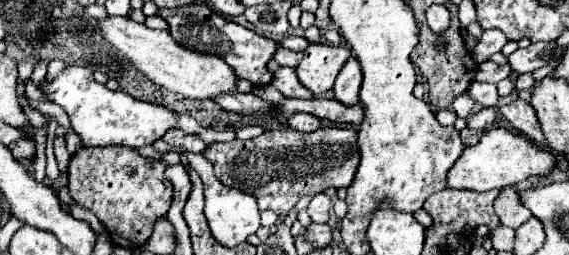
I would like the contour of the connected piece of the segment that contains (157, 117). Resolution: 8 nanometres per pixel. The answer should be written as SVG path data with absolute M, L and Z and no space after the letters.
M68 66L50 86L42 84L42 90L48 94L50 102L56 102L68 112L72 130L80 136L84 146L120 144L120 146L140 148L162 138L168 128L176 128L172 110L136 100L124 94L122 90L116 90L116 92L108 90L104 84L98 84L92 78L90 68Z

